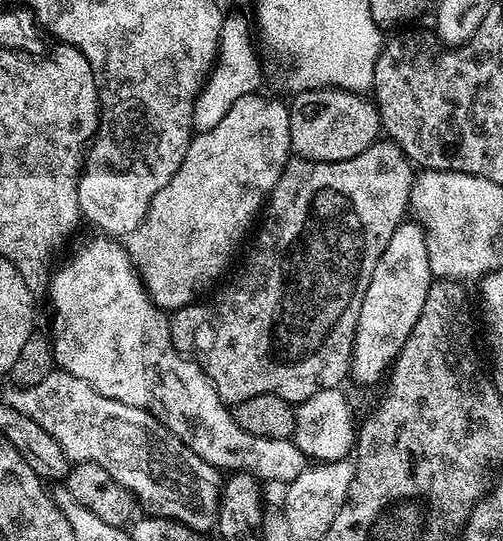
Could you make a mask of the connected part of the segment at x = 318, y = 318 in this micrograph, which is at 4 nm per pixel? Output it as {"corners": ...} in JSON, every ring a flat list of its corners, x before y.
{"corners":[[379,141,373,147,369,147,364,153,352,157,348,161,336,161,335,163,317,163,314,159,291,158,287,163,282,180,274,186,270,198,265,204,265,214,270,214,266,220,261,220,258,231,258,244,242,271,242,287,230,287,222,291,211,303,195,301,186,307,179,307,170,315,170,328,172,339,181,355,192,357,199,363,202,372,214,382,214,388,223,403,233,405,248,401,248,397,260,397,261,395,279,395,284,401,295,405,320,393,321,390,341,388,345,379,350,375,350,366,356,350,358,338,358,322,364,305,364,295,368,293,368,287,372,281,372,275,376,269,376,263,388,249,388,241,392,241,392,233,407,218,408,208,411,206,410,194,416,182,415,164,406,156,405,152,393,143,393,141]]}

